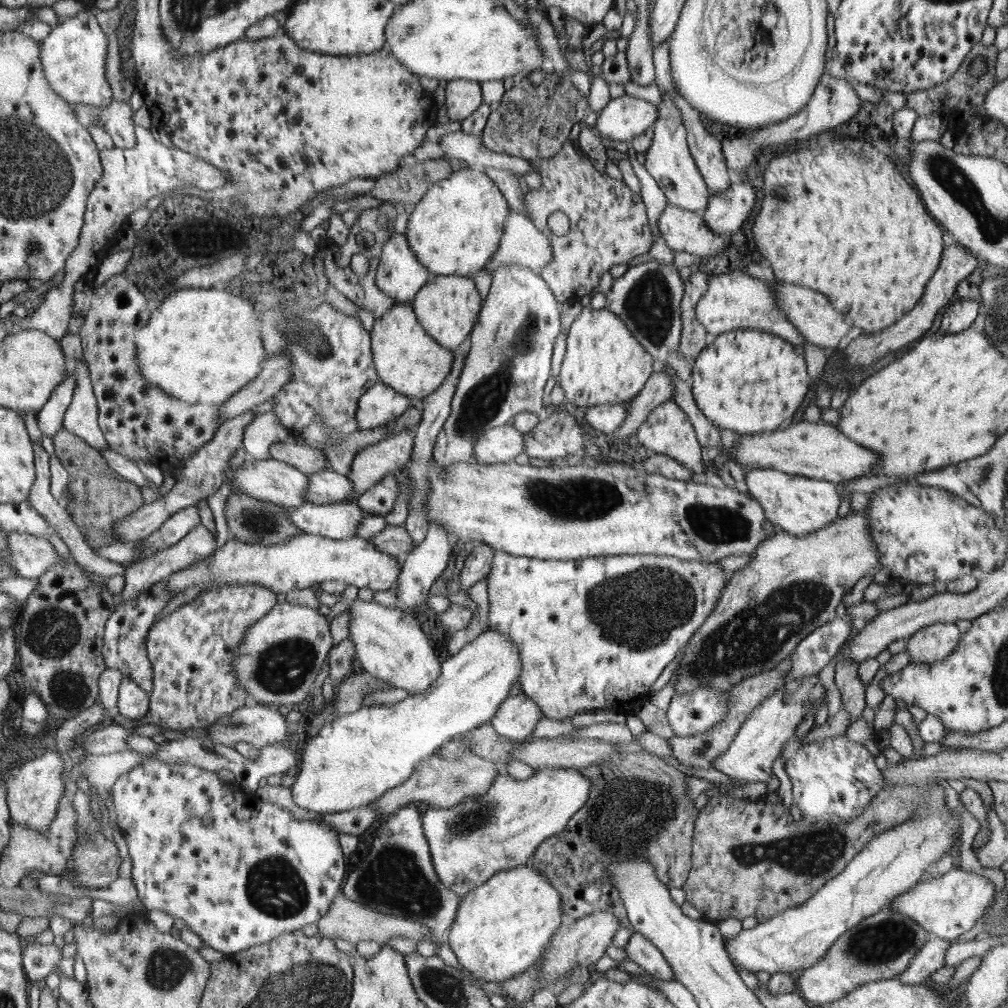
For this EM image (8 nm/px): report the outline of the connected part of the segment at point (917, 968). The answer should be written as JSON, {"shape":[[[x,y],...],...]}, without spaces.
{"shape":[[[931,935],[926,941],[926,944],[920,949],[920,952],[912,958],[910,966],[897,977],[898,980],[907,985],[920,985],[931,974],[940,970],[944,965],[944,958],[946,958],[946,949],[956,939],[944,940]]]}

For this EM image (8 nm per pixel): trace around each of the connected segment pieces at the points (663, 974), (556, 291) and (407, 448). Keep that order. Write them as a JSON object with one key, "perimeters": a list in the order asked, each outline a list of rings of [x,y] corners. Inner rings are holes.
{"perimeters":[[[[632,929],[628,944],[623,949],[629,960],[636,962],[648,974],[661,980],[675,980],[675,974],[664,955],[642,934]]],[[[565,142],[562,149],[552,154],[548,160],[538,157],[539,176],[542,185],[538,190],[529,190],[525,195],[524,208],[528,212],[528,218],[534,226],[538,227],[550,241],[553,250],[553,261],[539,270],[542,279],[550,284],[551,292],[560,302],[579,301],[586,295],[590,295],[592,288],[600,282],[600,276],[608,272],[614,264],[629,264],[632,258],[646,254],[655,242],[650,233],[650,224],[641,194],[636,194],[625,185],[623,180],[610,178],[607,173],[600,174],[590,162],[589,157],[580,155],[575,150],[572,142]],[[552,212],[564,212],[570,218],[572,226],[568,236],[556,236],[550,232],[548,216]]],[[[402,431],[396,435],[382,438],[380,442],[366,446],[366,448],[358,451],[351,461],[350,472],[348,473],[349,479],[353,482],[355,490],[353,490],[351,496],[347,497],[347,500],[344,500],[344,503],[356,503],[357,498],[365,490],[372,488],[377,482],[380,482],[382,477],[408,466],[411,461],[414,435],[415,432]]]]}

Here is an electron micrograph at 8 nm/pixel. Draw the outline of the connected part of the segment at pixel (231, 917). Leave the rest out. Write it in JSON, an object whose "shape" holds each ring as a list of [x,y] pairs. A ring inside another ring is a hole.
{"shape":[[[147,759],[144,764],[138,763],[130,772],[118,777],[111,792],[117,814],[117,825],[129,848],[133,866],[131,879],[136,885],[138,900],[146,907],[147,912],[159,910],[167,912],[174,919],[181,918],[206,945],[224,955],[241,953],[253,946],[270,942],[279,934],[302,930],[306,924],[317,923],[324,918],[336,897],[339,896],[340,886],[346,878],[346,862],[336,836],[337,832],[332,832],[332,828],[328,828],[328,825],[319,819],[314,821],[294,819],[287,809],[284,810],[277,804],[264,804],[255,796],[252,799],[252,806],[249,807],[248,795],[237,784],[220,779],[216,772],[203,770],[202,767]]]}

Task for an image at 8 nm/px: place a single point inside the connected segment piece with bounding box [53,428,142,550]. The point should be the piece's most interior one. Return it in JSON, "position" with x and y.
{"position":[101,498]}

